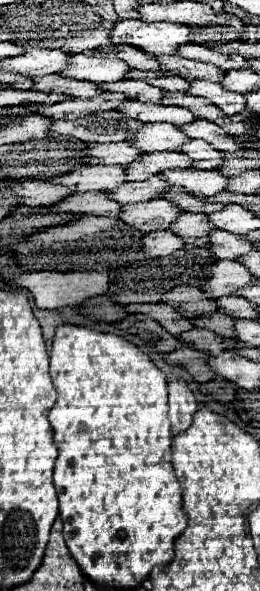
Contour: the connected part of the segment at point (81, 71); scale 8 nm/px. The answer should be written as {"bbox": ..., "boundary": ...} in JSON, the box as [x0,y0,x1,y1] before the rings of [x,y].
{"bbox":[58,54,130,82],"boundary":[[[74,54],[64,70],[58,74],[64,78],[74,80],[88,80],[88,82],[118,82],[124,80],[124,74],[130,68],[112,56],[88,56],[88,54]]]}

